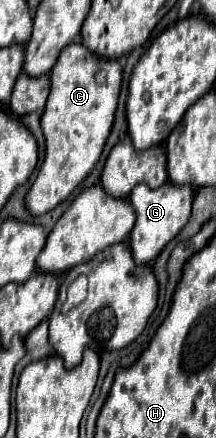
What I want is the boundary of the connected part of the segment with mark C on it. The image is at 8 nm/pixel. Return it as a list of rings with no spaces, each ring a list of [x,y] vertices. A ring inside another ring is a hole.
[[[73,42],[57,58],[51,70],[51,94],[41,116],[45,134],[45,160],[37,180],[25,196],[25,208],[33,216],[41,216],[61,204],[95,168],[103,146],[111,134],[115,108],[121,90],[121,64],[113,58],[99,58],[81,42]],[[107,70],[107,80],[99,84],[95,74]]]

